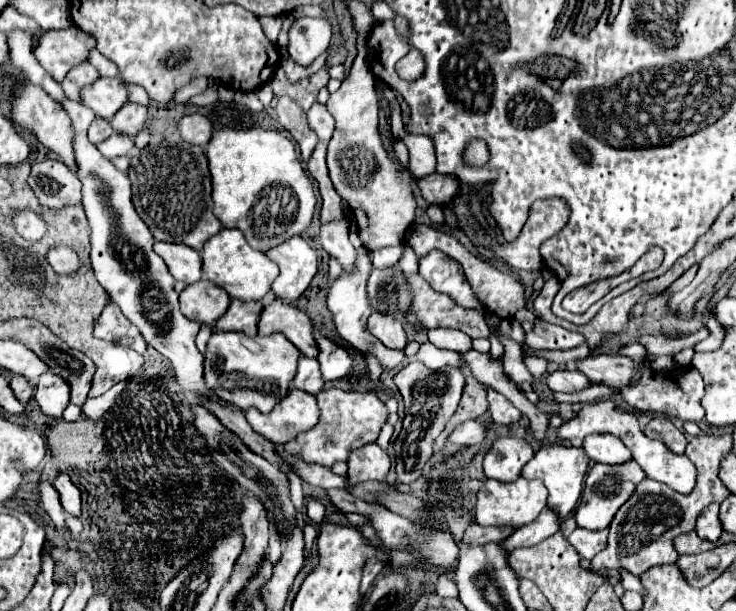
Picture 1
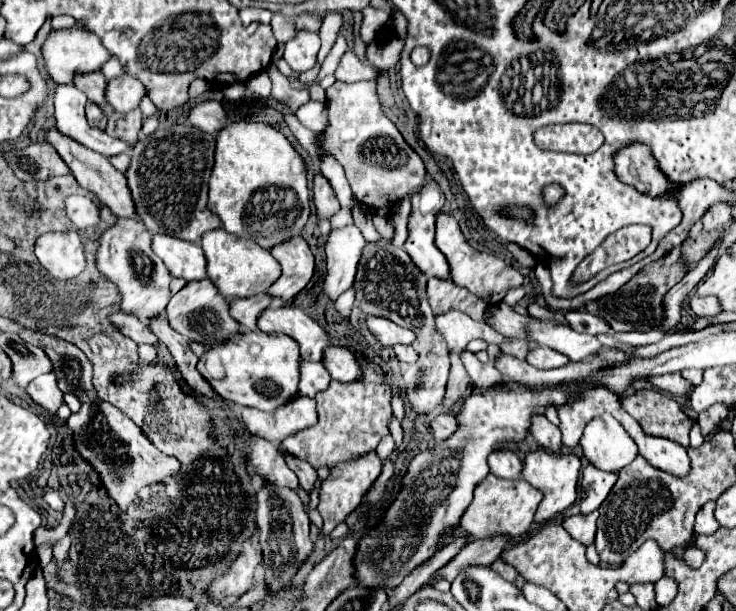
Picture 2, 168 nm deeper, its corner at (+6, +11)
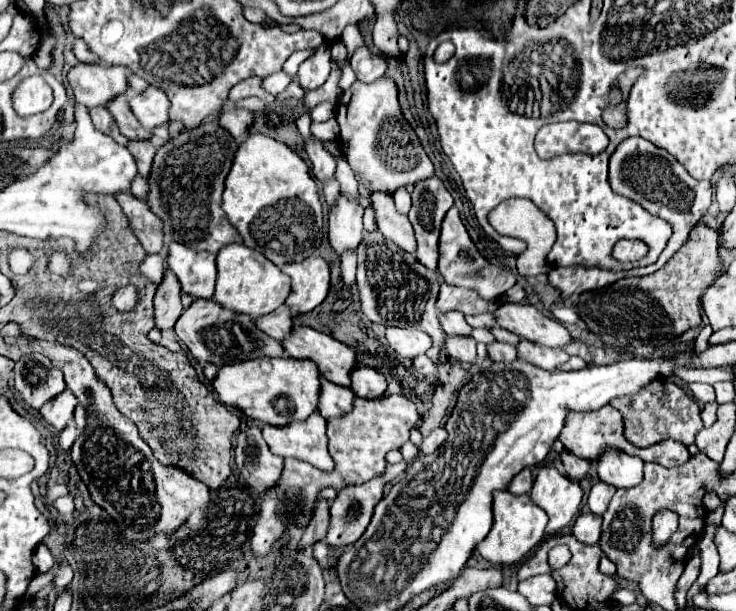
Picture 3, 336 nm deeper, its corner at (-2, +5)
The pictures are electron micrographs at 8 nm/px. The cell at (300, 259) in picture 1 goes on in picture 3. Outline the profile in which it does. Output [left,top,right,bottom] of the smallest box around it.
[283,256,331,312]

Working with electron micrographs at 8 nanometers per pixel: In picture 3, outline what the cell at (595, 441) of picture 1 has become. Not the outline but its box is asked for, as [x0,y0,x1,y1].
[597,450,643,488]

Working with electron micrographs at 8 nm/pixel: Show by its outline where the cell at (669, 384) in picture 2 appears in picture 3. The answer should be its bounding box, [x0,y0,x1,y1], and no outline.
[689,384,715,404]

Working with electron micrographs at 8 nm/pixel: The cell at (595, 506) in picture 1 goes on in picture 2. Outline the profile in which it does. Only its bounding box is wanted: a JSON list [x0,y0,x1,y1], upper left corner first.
[581,464,617,514]

